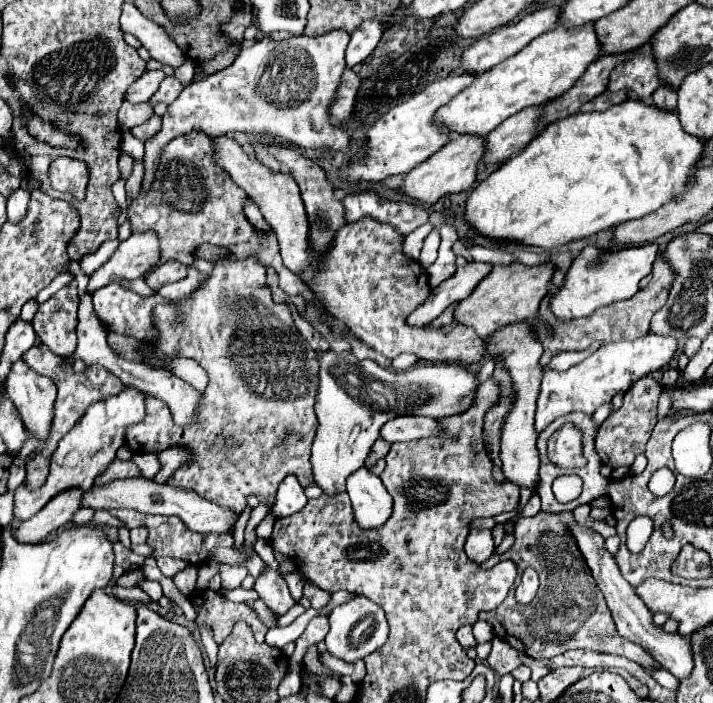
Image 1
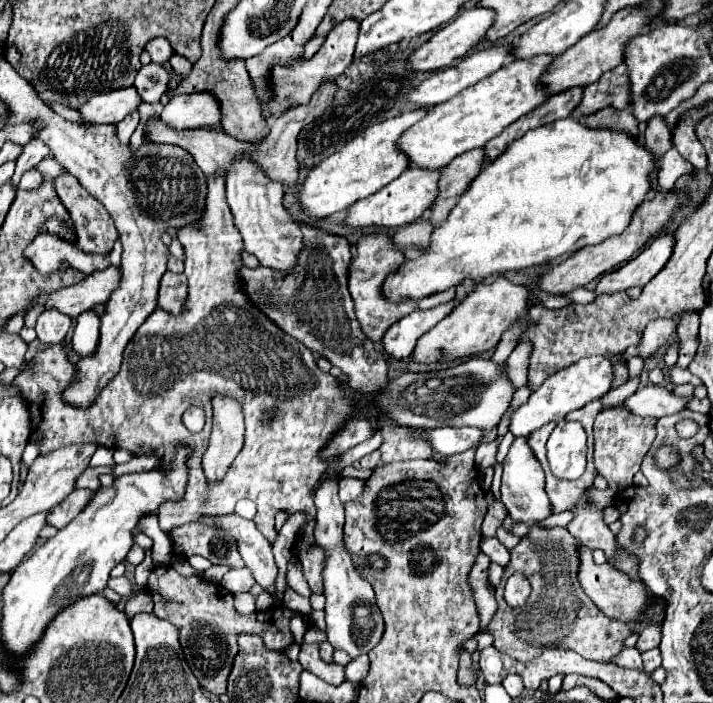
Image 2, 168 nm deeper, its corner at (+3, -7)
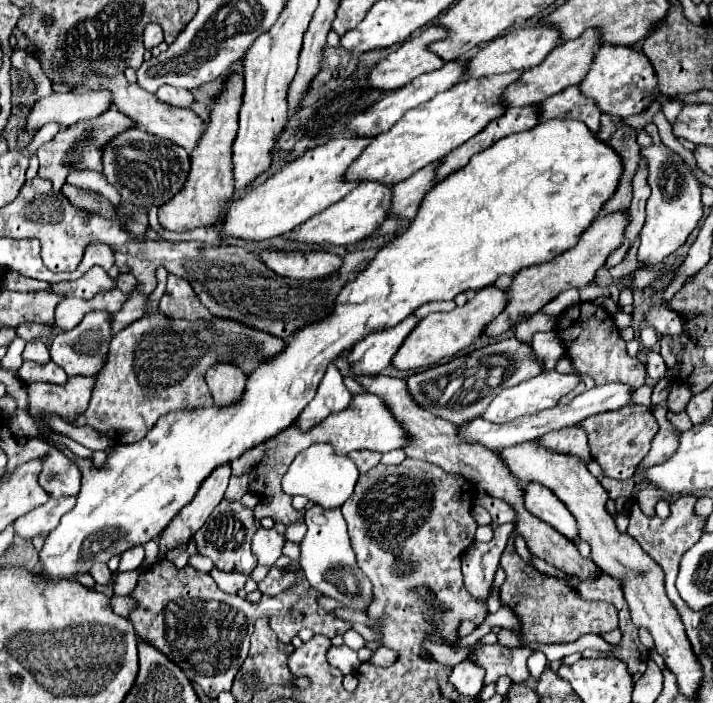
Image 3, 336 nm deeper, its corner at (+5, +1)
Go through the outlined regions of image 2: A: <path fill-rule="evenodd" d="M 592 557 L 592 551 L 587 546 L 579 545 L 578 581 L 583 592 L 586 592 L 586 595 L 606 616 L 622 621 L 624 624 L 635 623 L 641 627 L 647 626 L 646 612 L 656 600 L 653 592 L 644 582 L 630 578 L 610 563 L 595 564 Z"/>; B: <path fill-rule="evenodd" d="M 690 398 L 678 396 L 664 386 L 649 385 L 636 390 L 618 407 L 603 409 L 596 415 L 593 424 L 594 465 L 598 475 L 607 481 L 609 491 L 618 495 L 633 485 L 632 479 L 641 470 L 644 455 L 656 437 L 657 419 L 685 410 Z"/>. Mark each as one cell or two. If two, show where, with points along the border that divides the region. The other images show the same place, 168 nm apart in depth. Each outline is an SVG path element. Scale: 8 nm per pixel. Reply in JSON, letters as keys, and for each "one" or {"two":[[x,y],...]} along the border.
{"A":"one","B":{"two":[[621,405],[626,406],[637,415],[657,418]]}}

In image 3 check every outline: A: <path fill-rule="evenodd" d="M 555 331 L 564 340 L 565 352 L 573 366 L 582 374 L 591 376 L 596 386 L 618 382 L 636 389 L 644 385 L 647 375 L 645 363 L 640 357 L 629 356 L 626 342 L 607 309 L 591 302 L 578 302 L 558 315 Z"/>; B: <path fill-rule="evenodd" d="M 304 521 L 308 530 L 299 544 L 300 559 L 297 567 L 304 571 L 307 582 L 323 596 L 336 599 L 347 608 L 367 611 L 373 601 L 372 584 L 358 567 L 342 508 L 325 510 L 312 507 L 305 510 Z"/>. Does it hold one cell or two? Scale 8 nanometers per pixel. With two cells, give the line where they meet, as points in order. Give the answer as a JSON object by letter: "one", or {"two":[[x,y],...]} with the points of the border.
{"A":"one","B":"one"}

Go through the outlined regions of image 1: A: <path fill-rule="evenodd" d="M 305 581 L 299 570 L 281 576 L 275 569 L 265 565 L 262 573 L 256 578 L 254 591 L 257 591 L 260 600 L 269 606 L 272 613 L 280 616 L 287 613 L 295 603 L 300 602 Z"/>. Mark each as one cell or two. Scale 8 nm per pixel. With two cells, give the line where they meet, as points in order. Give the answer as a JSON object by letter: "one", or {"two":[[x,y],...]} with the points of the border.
{"A":{"two":[[282,576],[290,595],[296,602]]}}

